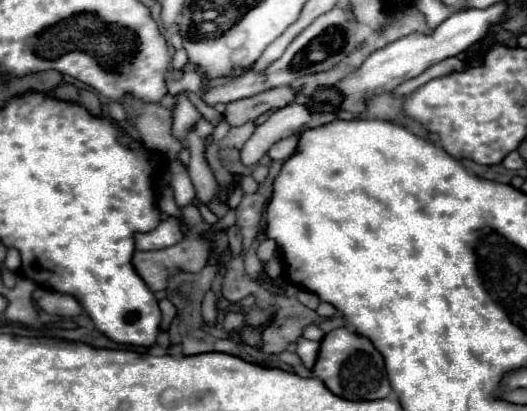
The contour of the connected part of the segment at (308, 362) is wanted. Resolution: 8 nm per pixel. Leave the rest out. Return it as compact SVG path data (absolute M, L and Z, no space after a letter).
M300 338L300 340L296 342L296 354L300 356L302 364L304 364L308 370L312 370L314 362L316 362L316 354L318 354L318 350L320 350L320 344L314 342L314 340Z

